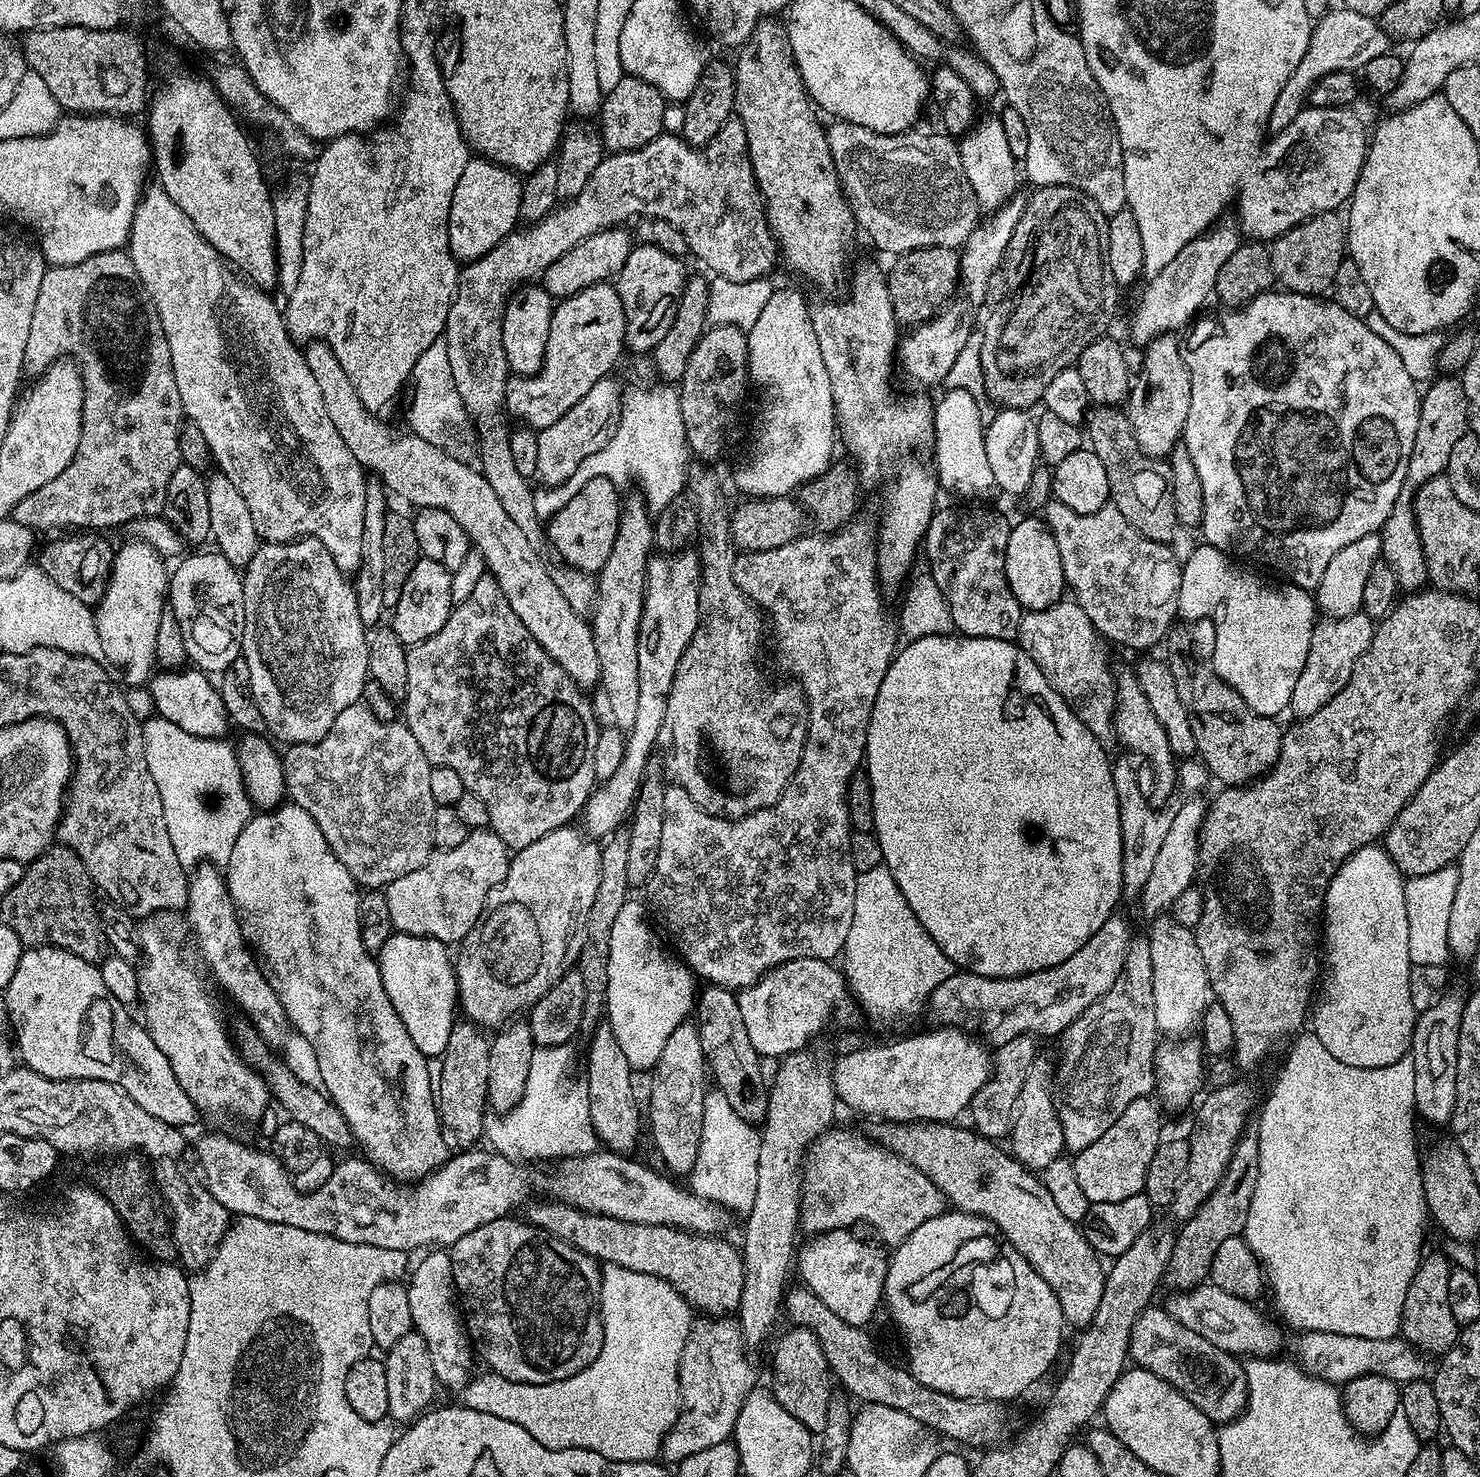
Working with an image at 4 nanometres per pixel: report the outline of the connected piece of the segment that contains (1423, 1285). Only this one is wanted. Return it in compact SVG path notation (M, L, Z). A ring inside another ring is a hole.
M1429 1251L1420 1261L1420 1268L1410 1278L1406 1302L1402 1302L1399 1335L1425 1354L1443 1354L1451 1350L1458 1338L1461 1325L1450 1310L1449 1283L1453 1265L1440 1252Z

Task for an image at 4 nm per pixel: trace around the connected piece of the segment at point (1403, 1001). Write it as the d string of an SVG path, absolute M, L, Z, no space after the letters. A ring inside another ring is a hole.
M1369 846L1359 848L1354 855L1348 857L1340 869L1333 874L1332 880L1328 883L1328 889L1324 895L1324 906L1322 909L1322 979L1318 984L1318 995L1314 1000L1314 1007L1310 1012L1310 1028L1338 1058L1338 1062L1346 1062L1346 1066L1358 1066L1359 1068L1377 1068L1378 1066L1390 1066L1390 1062L1398 1062L1398 1058L1409 1055L1412 1046L1412 1035L1416 1025L1418 1013L1414 1010L1414 1002L1410 998L1410 974L1413 970L1412 959L1410 958L1410 930L1406 922L1406 898L1404 897L1405 877L1402 875L1392 857L1380 846Z

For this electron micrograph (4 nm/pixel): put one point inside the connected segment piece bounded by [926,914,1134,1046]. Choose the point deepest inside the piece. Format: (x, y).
(1043, 1003)

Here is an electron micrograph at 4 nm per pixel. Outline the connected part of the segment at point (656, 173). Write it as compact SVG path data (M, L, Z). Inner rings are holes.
M739 118L727 120L722 126L722 130L715 138L704 148L694 151L687 142L676 134L662 134L658 138L654 138L654 142L650 142L646 146L642 146L638 150L626 150L625 152L613 152L605 155L603 162L598 166L598 170L594 170L594 174L590 174L590 178L586 182L586 186L582 190L582 194L578 194L578 198L561 203L553 208L551 214L546 218L529 223L527 226L517 227L506 238L502 238L502 242L498 242L498 246L494 246L494 250L490 250L486 254L482 254L482 258L477 260L469 260L460 269L460 277L456 283L456 297L452 299L450 306L450 314L446 314L446 326L444 327L444 335L442 337L446 346L446 354L450 354L450 374L454 374L454 386L458 386L458 398L462 398L462 406L468 412L469 417L476 420L476 436L480 439L480 464L478 463L478 471L486 478L486 482L490 482L491 488L494 489L494 495L497 496L498 502L502 502L502 510L506 510L506 515L513 520L518 526L518 530L522 530L522 534L526 538L526 542L530 542L530 546L534 546L534 550L541 558L547 557L550 552L548 543L548 533L546 531L545 521L538 514L538 510L534 510L533 485L529 477L518 474L518 466L514 463L514 454L510 451L510 431L509 421L506 419L506 409L504 406L504 395L506 394L506 382L510 375L508 359L506 358L506 346L502 346L502 318L504 317L504 308L508 304L508 298L513 291L521 286L527 285L535 278L543 277L544 272L550 266L550 262L558 262L558 258L562 258L562 254L566 254L566 250L574 250L574 246L578 246L584 239L590 238L591 235L598 234L607 228L615 228L617 226L627 225L629 222L635 221L637 218L646 216L657 216L666 222L670 222L670 226L678 226L678 230L682 230L682 234L688 239L688 251L694 257L697 256L706 267L709 273L721 276L722 278L730 278L730 282L750 282L751 280L763 280L769 275L775 264L778 264L778 245L775 236L772 235L772 227L768 224L768 213L764 210L764 197L760 194L760 187L756 184L756 175L752 169L752 163L748 157L748 142L746 140L746 130L744 124ZM692 176L696 179L696 184L700 187L700 196L692 196Z

